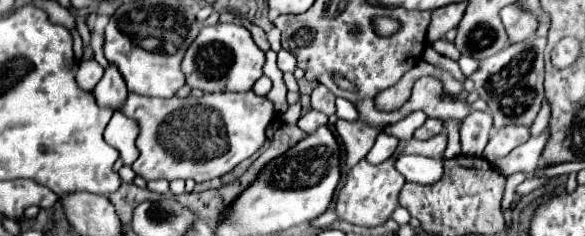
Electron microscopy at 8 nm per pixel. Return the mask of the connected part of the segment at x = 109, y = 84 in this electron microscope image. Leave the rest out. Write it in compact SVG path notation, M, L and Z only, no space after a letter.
M109 65L109 69L105 69L105 75L97 83L93 95L99 103L99 107L109 107L113 111L121 109L121 105L125 103L129 91L127 91L127 85L125 85L123 77L115 69L115 65Z

